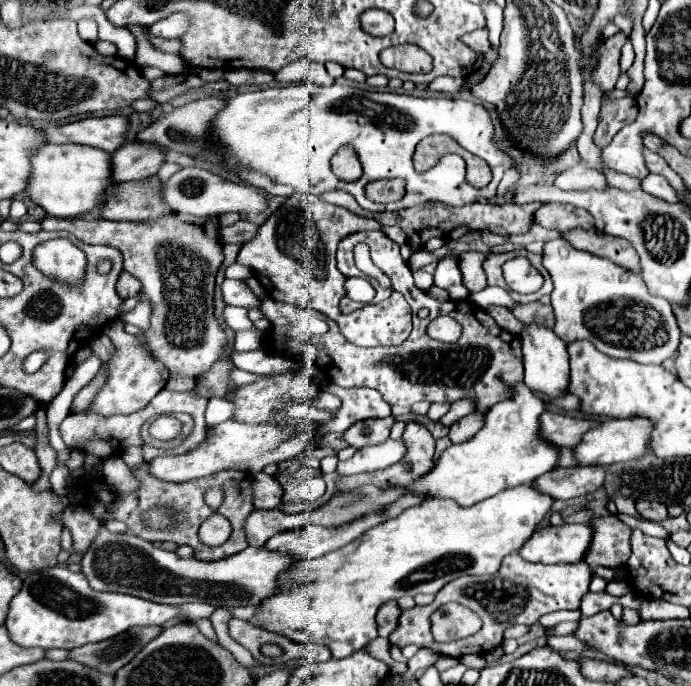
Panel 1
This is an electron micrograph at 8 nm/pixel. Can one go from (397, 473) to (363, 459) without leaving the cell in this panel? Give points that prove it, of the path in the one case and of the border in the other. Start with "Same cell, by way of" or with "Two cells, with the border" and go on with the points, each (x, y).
Two cells, with the border (341, 475), (353, 476), (377, 472), (399, 462), (406, 453), (406, 447), (402, 439)

